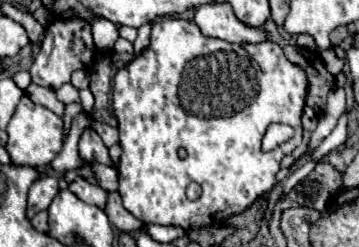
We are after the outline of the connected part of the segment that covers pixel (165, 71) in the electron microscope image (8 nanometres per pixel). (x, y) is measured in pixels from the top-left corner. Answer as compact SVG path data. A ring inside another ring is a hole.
M170 17L156 21L154 23L154 33L150 35L148 49L144 49L132 63L122 67L114 77L112 107L114 107L114 115L118 119L120 147L122 147L122 157L120 157L120 165L118 165L118 181L120 181L118 193L122 195L124 207L136 219L140 219L142 223L174 225L174 227L182 227L186 231L222 223L222 221L226 221L226 217L232 217L236 213L242 213L244 209L248 209L260 195L264 195L272 189L274 175L280 169L282 157L292 153L302 143L300 115L302 115L302 107L304 107L304 101L306 101L306 85L308 85L308 81L306 81L304 71L284 57L282 47L278 43L264 41L264 43L256 43L256 45L238 45L238 43L228 43L228 41L222 41L222 39L212 39L212 37L202 35L202 31L198 29L198 25L194 21L170 19ZM270 123L288 123L290 127L294 127L294 137L290 141L282 143L278 149L274 149L270 153L264 153L264 151L260 151L260 141L262 141L262 135L264 135L264 131ZM178 149L186 149L186 157L178 157ZM190 181L196 181L202 187L202 195L196 201L190 201L186 197L186 185Z

